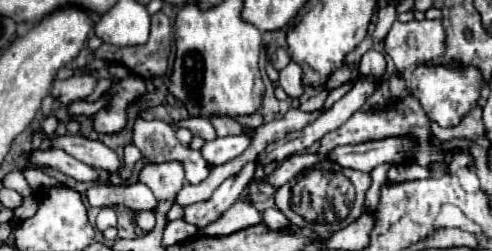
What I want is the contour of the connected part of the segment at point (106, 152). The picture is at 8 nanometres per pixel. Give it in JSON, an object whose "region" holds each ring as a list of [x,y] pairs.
{"region":[[[54,136],[54,148],[60,148],[64,152],[68,152],[70,156],[106,170],[110,174],[116,174],[122,168],[122,162],[118,158],[118,154],[114,150],[110,150],[108,146],[104,146],[100,140],[88,140],[82,136]]]}

